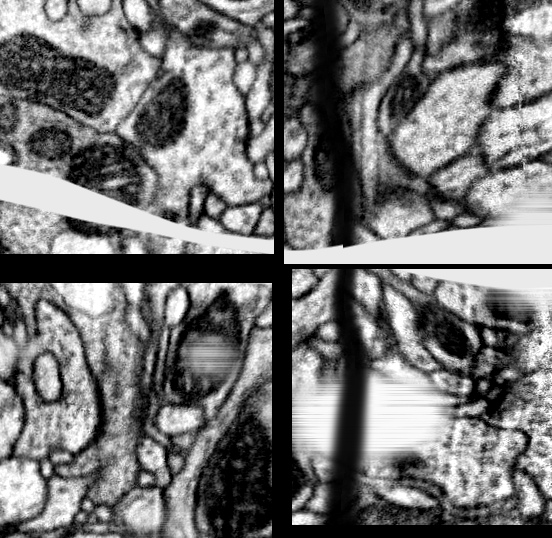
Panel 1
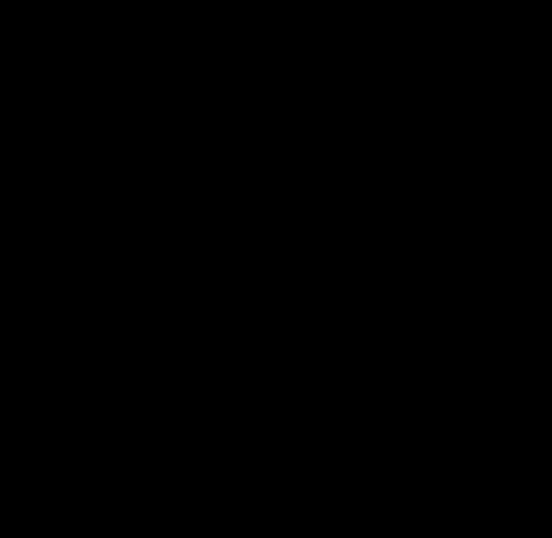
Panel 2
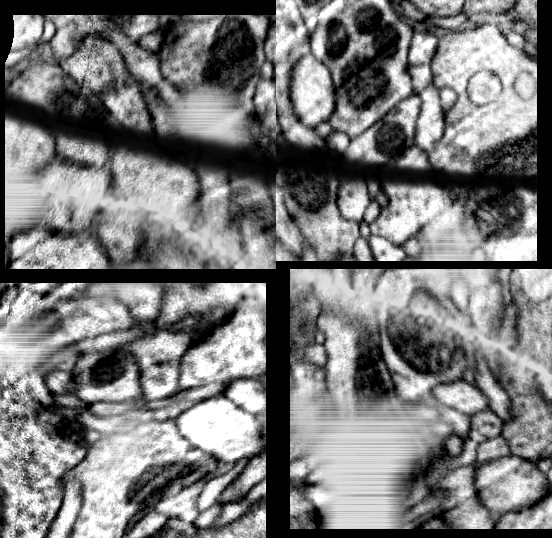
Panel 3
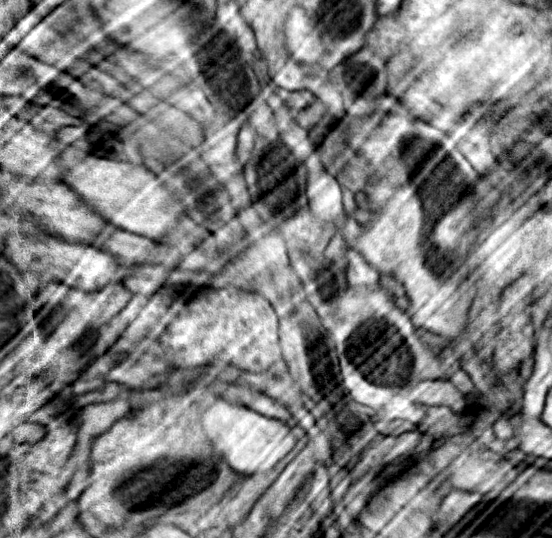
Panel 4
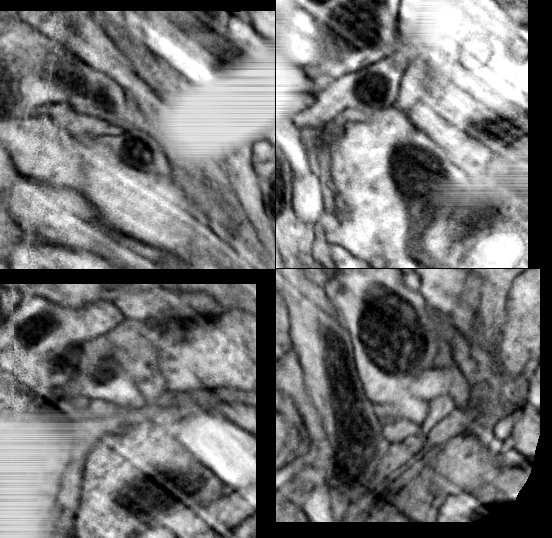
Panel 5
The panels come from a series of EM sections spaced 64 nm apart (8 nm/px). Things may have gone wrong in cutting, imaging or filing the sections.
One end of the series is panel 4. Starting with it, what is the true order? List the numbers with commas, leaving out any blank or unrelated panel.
4, 5, 3, 1

